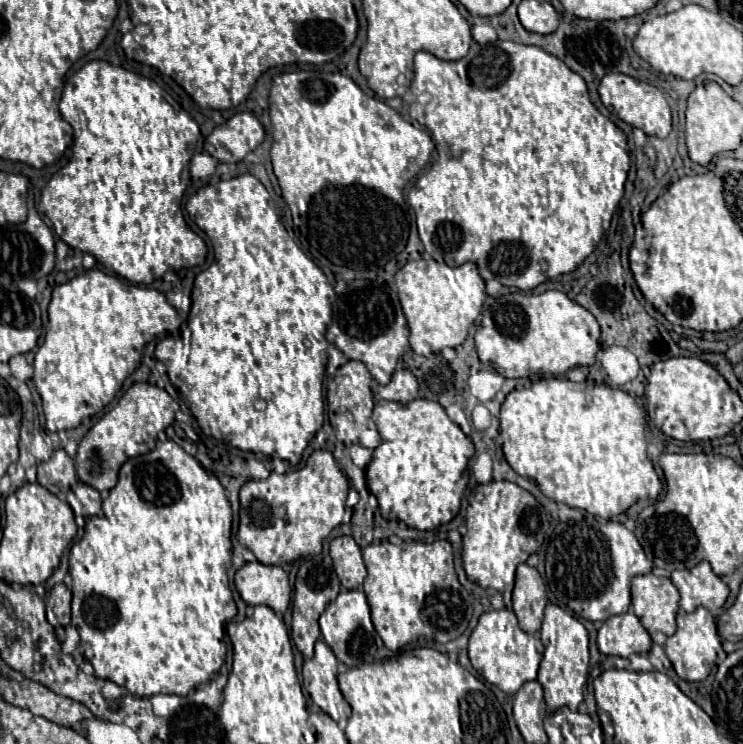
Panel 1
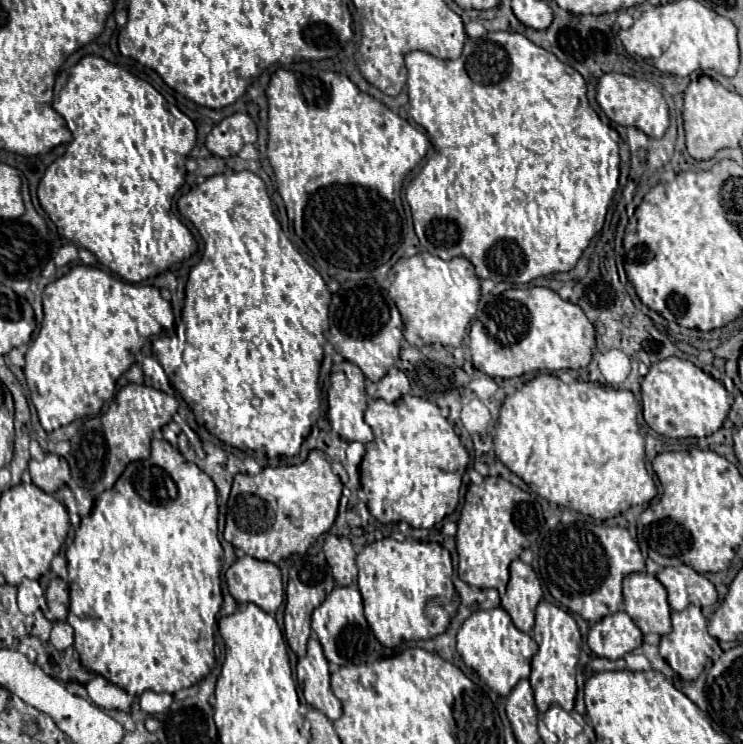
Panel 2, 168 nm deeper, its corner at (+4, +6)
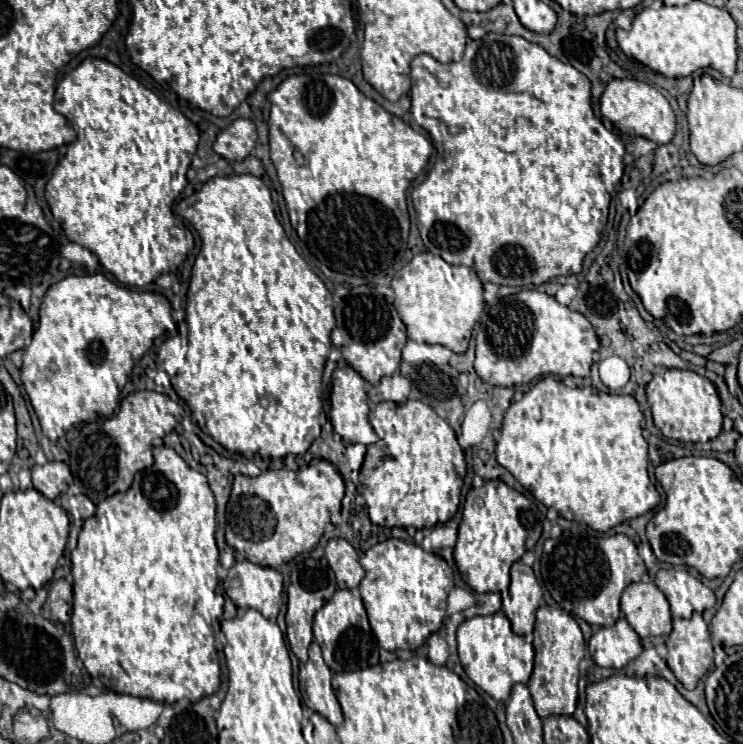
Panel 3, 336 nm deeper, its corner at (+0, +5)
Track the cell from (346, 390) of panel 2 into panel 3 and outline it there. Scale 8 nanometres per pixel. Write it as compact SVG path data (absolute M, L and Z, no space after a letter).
M344 367L344 369L336 369L332 373L332 393L330 393L330 421L334 425L334 431L346 441L346 443L376 443L378 435L374 433L372 425L368 423L368 395L366 395L366 381L364 377L354 371L352 367Z

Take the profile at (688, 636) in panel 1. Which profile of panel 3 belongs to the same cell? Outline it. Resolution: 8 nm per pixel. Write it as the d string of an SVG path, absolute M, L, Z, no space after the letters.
M696 613L690 619L674 619L674 629L666 645L668 667L686 689L694 689L698 679L714 663L710 631L702 619L702 613Z

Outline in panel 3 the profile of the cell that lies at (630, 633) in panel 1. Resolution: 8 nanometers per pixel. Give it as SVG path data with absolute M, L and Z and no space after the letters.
M620 617L612 627L602 627L590 637L588 651L596 665L622 669L642 653L642 643L630 623Z

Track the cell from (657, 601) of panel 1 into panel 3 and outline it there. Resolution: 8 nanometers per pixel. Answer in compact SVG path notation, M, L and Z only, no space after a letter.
M630 583L620 599L620 609L642 641L662 643L672 631L670 605L654 583Z

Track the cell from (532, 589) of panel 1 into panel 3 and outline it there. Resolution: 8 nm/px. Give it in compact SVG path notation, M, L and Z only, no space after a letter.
M516 561L510 570L510 593L503 595L502 611L512 623L516 635L530 637L536 623L536 611L543 603L543 591L532 567Z

